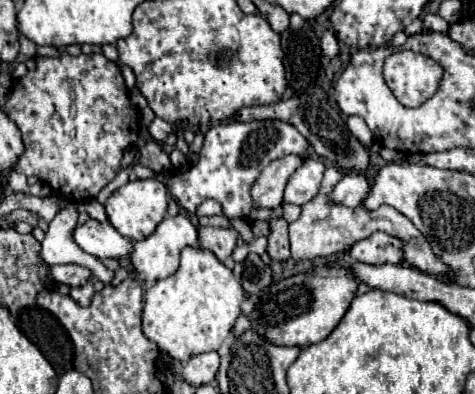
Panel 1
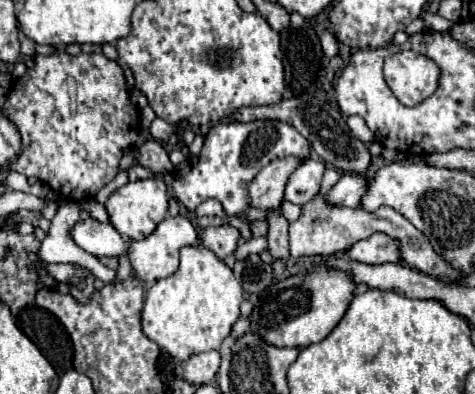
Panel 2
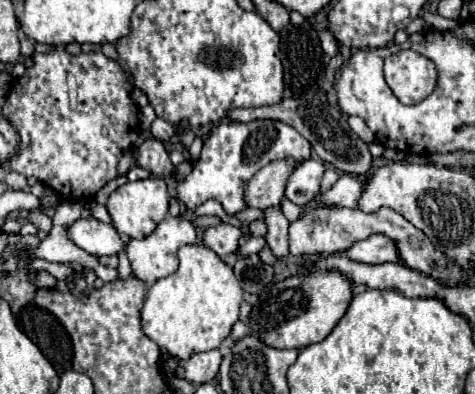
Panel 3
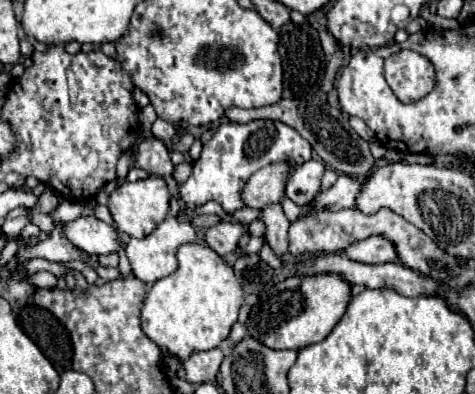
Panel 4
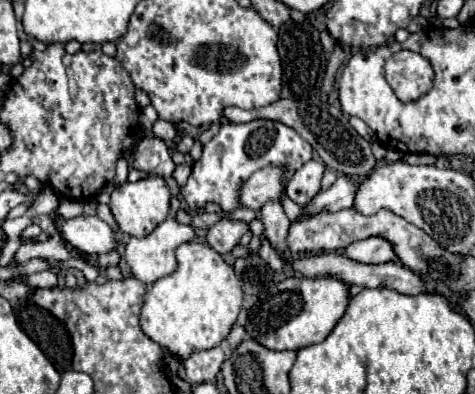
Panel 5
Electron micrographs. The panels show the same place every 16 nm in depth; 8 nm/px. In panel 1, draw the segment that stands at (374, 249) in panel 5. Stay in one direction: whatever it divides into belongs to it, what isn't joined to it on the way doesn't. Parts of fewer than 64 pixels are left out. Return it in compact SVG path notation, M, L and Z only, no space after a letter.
M376 232L360 242L356 242L348 256L364 264L400 264L402 262L402 244L386 232Z

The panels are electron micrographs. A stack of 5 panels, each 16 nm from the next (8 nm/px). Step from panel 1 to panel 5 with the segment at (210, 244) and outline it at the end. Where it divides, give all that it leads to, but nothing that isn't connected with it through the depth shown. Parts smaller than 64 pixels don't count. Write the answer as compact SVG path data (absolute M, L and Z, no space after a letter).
M220 220L208 230L208 244L218 252L218 254L228 254L240 238L248 232L246 222L238 220Z

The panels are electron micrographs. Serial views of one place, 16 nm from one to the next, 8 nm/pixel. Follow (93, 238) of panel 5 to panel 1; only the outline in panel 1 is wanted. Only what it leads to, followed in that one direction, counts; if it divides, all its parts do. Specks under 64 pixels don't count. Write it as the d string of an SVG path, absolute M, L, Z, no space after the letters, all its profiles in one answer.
M88 218L84 224L78 224L72 230L74 242L88 254L96 258L128 258L132 242L120 236L110 224Z

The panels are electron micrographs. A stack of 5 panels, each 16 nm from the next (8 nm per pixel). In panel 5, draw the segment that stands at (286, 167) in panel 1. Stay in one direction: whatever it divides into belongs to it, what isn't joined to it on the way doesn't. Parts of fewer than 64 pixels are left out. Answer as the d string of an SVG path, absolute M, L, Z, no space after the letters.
M262 168L254 172L240 188L238 200L240 206L258 210L268 200L280 200L282 188L280 188L280 168Z

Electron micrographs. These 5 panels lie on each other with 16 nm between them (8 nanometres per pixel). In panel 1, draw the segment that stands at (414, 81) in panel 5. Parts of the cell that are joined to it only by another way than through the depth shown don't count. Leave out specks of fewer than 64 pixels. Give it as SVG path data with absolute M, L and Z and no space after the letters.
M400 50L396 54L398 70L392 70L392 56L384 62L386 84L404 106L420 106L440 86L440 66L422 54Z

